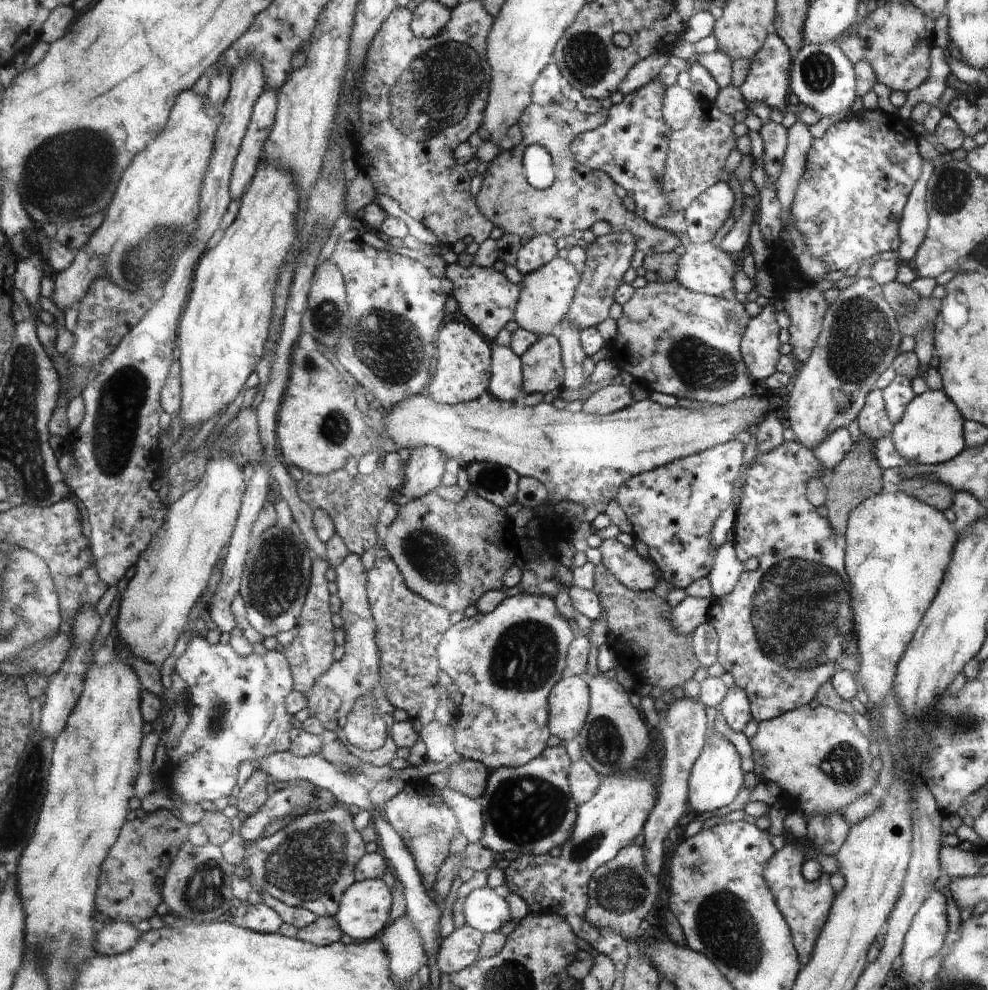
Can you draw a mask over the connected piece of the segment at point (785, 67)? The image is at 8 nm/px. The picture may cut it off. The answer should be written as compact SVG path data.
M771 32L765 40L765 46L753 60L749 62L749 72L745 82L739 86L745 104L749 102L763 102L769 110L779 110L781 114L787 114L785 110L785 96L787 96L787 80L789 76L789 62L791 54L787 54L785 42Z

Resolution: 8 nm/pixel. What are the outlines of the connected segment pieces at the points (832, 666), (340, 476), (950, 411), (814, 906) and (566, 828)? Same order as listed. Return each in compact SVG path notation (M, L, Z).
M781 442L769 452L753 454L753 464L747 468L731 530L735 558L741 564L755 558L757 568L753 572L743 570L733 590L721 598L713 596L707 608L707 622L719 638L717 662L731 674L735 686L745 692L751 720L755 722L777 720L777 716L809 704L819 686L833 680L833 672L839 670L837 660L841 656L857 656L859 652L861 638L857 634L855 614L851 612L851 592L847 592L853 586L845 574L847 538L837 534L833 524L815 512L805 494L805 484L809 478L817 476L817 468L819 464L817 458L813 458L813 450L797 442Z
M345 468L329 474L313 474L305 470L305 476L299 482L299 496L313 504L317 510L329 514L335 524L337 534L347 542L351 554L365 554L375 552L381 544L377 538L377 524L381 522L381 510L385 500L389 498L389 484L385 480L383 468L377 468L371 476L351 476Z
M925 390L917 394L909 406L905 408L905 416L901 424L895 424L891 440L901 456L907 460L915 460L921 466L937 466L955 460L965 452L963 444L963 418L959 416L961 410L941 392L941 390Z
M789 838L777 856L765 864L765 884L769 884L769 892L777 896L777 908L785 912L785 920L789 920L789 928L793 928L793 944L797 944L797 952L801 952L801 964L809 964L817 936L827 922L829 910L833 906L833 890L827 882L831 874L819 874L815 882L807 882L801 876L801 868L805 864L805 842L797 838Z
M547 748L545 756L521 766L521 768L499 768L491 772L489 788L481 798L485 830L481 836L481 846L505 854L535 854L547 856L553 848L565 846L575 832L579 806L569 794L567 772L569 756L565 748Z

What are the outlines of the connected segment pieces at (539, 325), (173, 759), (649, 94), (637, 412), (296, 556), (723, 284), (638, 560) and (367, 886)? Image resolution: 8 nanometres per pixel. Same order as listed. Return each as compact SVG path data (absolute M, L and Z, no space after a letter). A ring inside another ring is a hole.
M555 258L553 262L545 264L543 268L525 274L521 278L521 282L519 282L521 300L517 302L517 318L515 318L519 328L535 332L539 338L551 336L553 328L557 324L561 324L565 320L565 316L567 316L569 306L571 306L571 302L573 302L573 298L577 294L579 280L581 280L581 276L573 268L573 264L565 262L563 258Z
M195 638L185 652L179 652L177 658L173 658L171 664L175 666L181 680L187 682L189 704L193 704L187 732L183 734L183 740L173 756L169 756L169 770L173 772L171 778L177 780L177 790L183 798L197 804L203 800L213 802L219 798L227 798L239 780L241 764L257 762L273 752L289 752L289 748L293 748L293 740L289 734L293 728L293 716L287 712L285 698L291 690L295 690L295 678L289 656L285 652L271 650L265 656L239 656L231 648L231 644L211 646L205 638Z
M655 78L633 94L627 94L619 104L609 108L605 124L591 132L577 134L573 140L573 156L581 160L581 166L597 168L609 176L633 198L633 212L647 220L651 226L679 236L687 230L683 212L671 212L661 192L661 176L665 170L665 160L669 152L669 134L671 128L663 120L663 96L665 88Z
M761 388L759 394L749 396L745 400L737 400L735 404L705 406L703 410L685 410L679 406L665 408L651 400L641 400L633 406L629 404L629 408L623 408L621 412L597 416L585 412L571 414L543 402L537 406L517 406L515 402L495 398L491 398L491 402L487 404L475 400L447 406L441 402L433 402L431 398L427 398L427 394L421 394L413 400L405 400L401 408L395 408L393 412L385 414L385 434L397 444L397 448L413 448L413 444L435 444L443 448L451 458L463 460L465 466L473 462L493 462L509 466L523 478L537 478L539 482L543 482L549 490L551 502L573 502L583 510L589 510L595 504L607 504L615 500L621 486L625 486L635 474L665 468L675 460L683 460L697 452L705 452L715 444L729 442L739 430L753 430L757 424L761 424L761 420L765 420L765 416L771 410L769 396L771 392Z
M279 522L251 542L241 596L247 608L249 624L263 638L277 636L279 632L299 626L301 612L307 602L307 592L311 590L311 568L315 568L315 560L311 560L311 550L303 536L295 536Z
M705 242L705 244L687 244L683 256L679 256L677 260L677 272L675 272L675 280L679 284L683 284L687 290L691 292L699 292L699 294L707 294L707 296L717 296L721 298L725 292L733 292L733 274L737 270L741 270L741 260L743 254L727 254L725 250L721 250L721 246Z
M603 540L599 546L601 564L623 586L635 592L651 592L659 584L659 570L651 560L643 560L635 550L625 548L617 540Z
M371 878L363 882L355 882L347 892L345 900L341 902L341 912L337 914L339 926L345 936L351 936L355 942L367 942L367 940L377 940L383 930L393 922L391 912L393 912L393 890L387 888L387 884L381 878Z

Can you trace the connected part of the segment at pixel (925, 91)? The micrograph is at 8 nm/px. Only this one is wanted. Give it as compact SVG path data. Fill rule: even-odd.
M933 48L933 80L925 84L925 88L917 88L907 94L905 104L899 108L899 118L909 124L909 114L915 104L933 104L937 108L937 98L945 92L945 78L949 74L949 68L945 64L945 50Z

